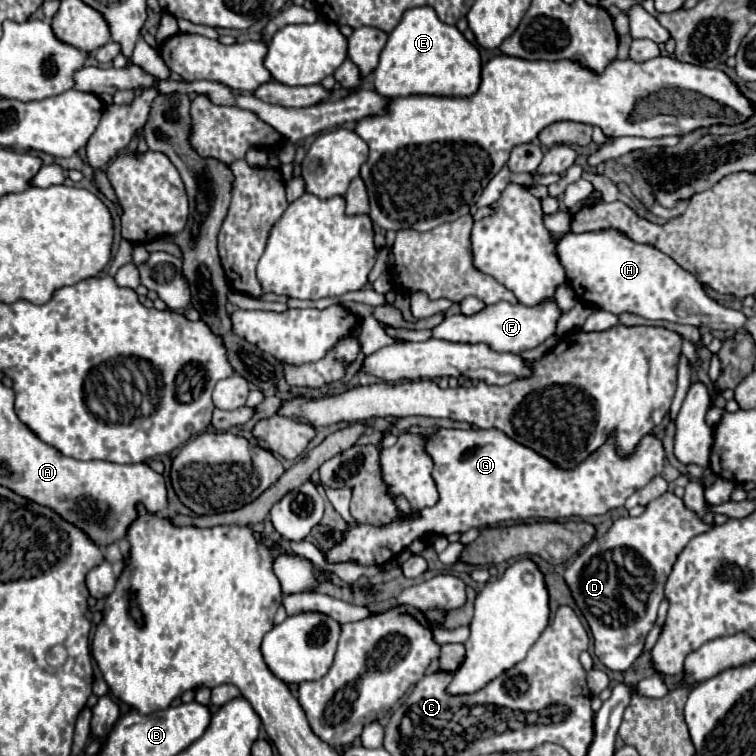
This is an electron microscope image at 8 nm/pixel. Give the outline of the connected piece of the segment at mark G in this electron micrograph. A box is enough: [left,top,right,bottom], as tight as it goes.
[327,429,665,565]

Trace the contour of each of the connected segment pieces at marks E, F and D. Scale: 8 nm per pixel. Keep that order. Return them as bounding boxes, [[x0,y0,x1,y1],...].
[[373,7,481,97],[433,299,561,353],[563,491,709,673]]

